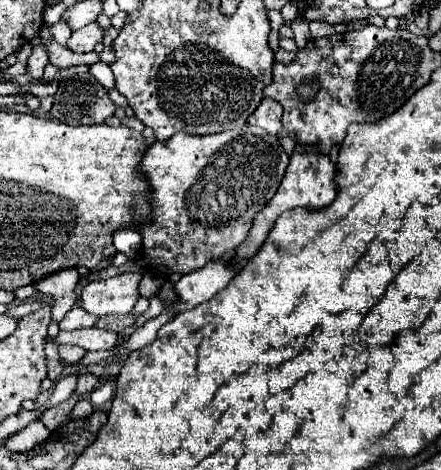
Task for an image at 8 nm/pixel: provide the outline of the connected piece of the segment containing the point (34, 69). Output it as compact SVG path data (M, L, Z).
M35 47L29 61L27 61L27 75L33 79L41 79L43 77L43 67L47 65L47 53L41 47Z

